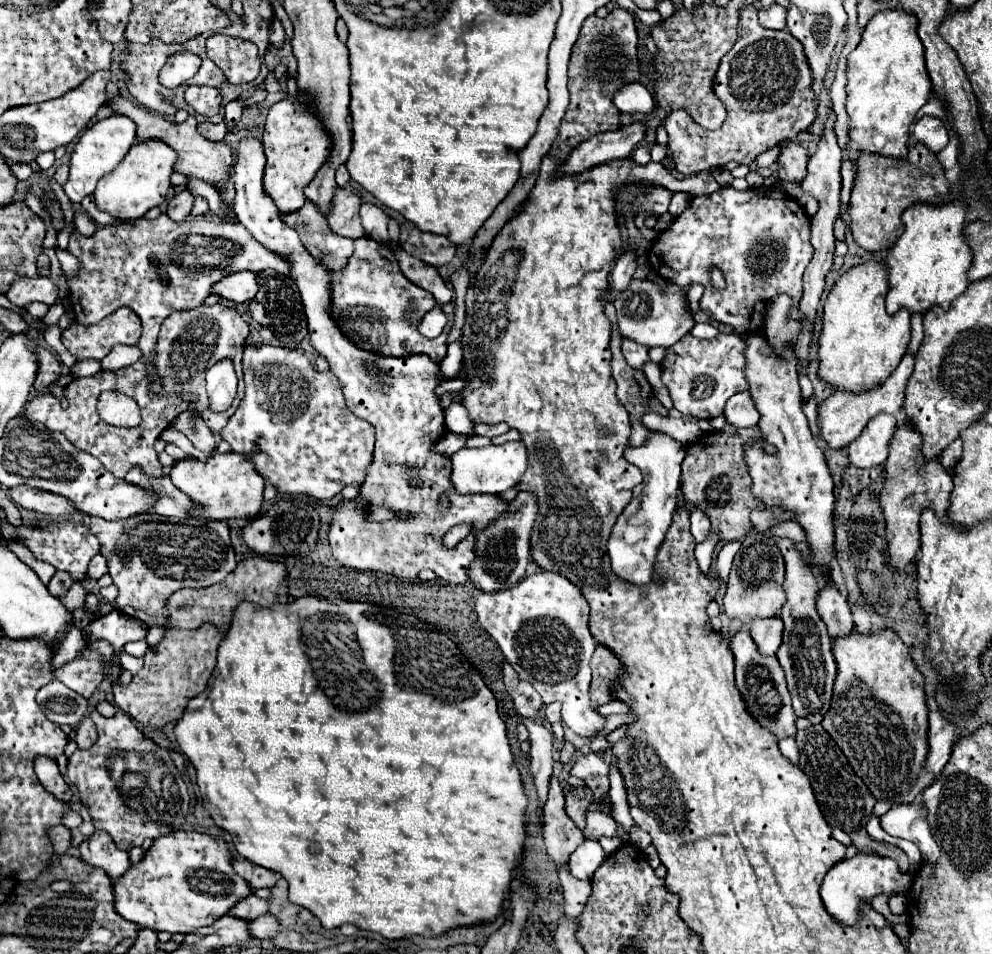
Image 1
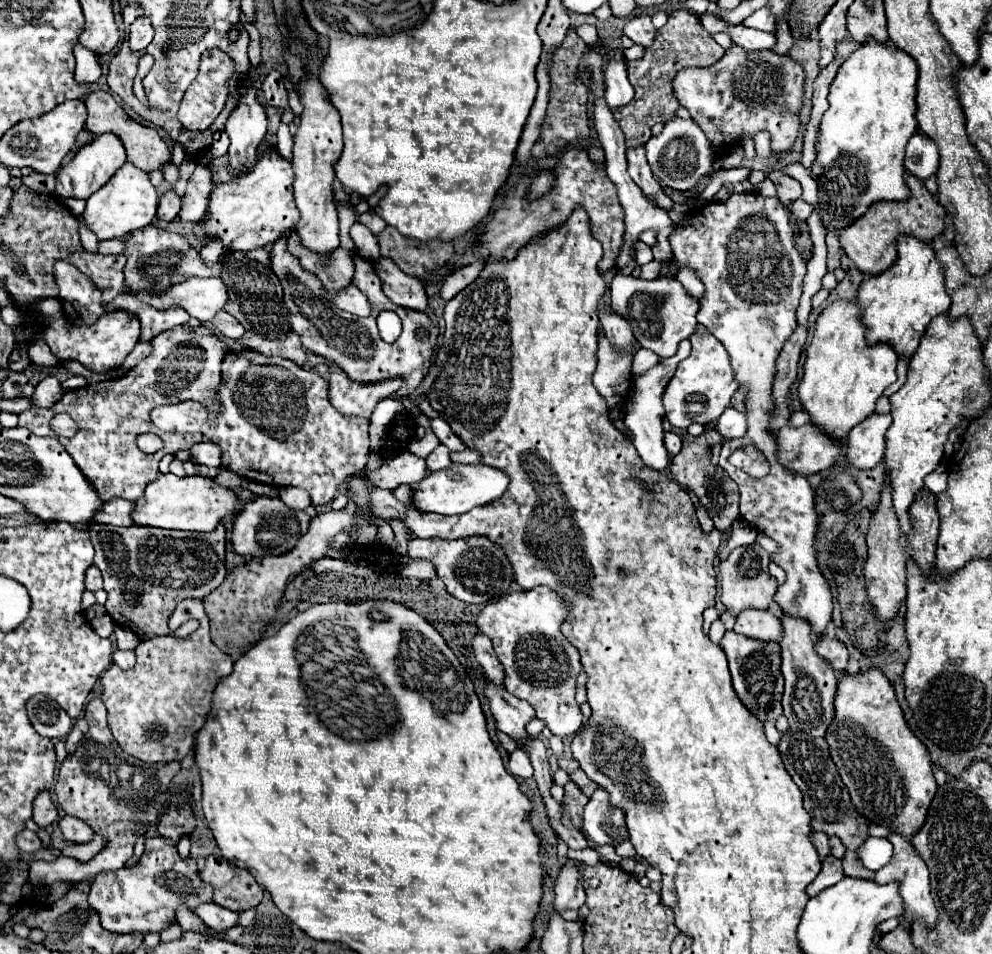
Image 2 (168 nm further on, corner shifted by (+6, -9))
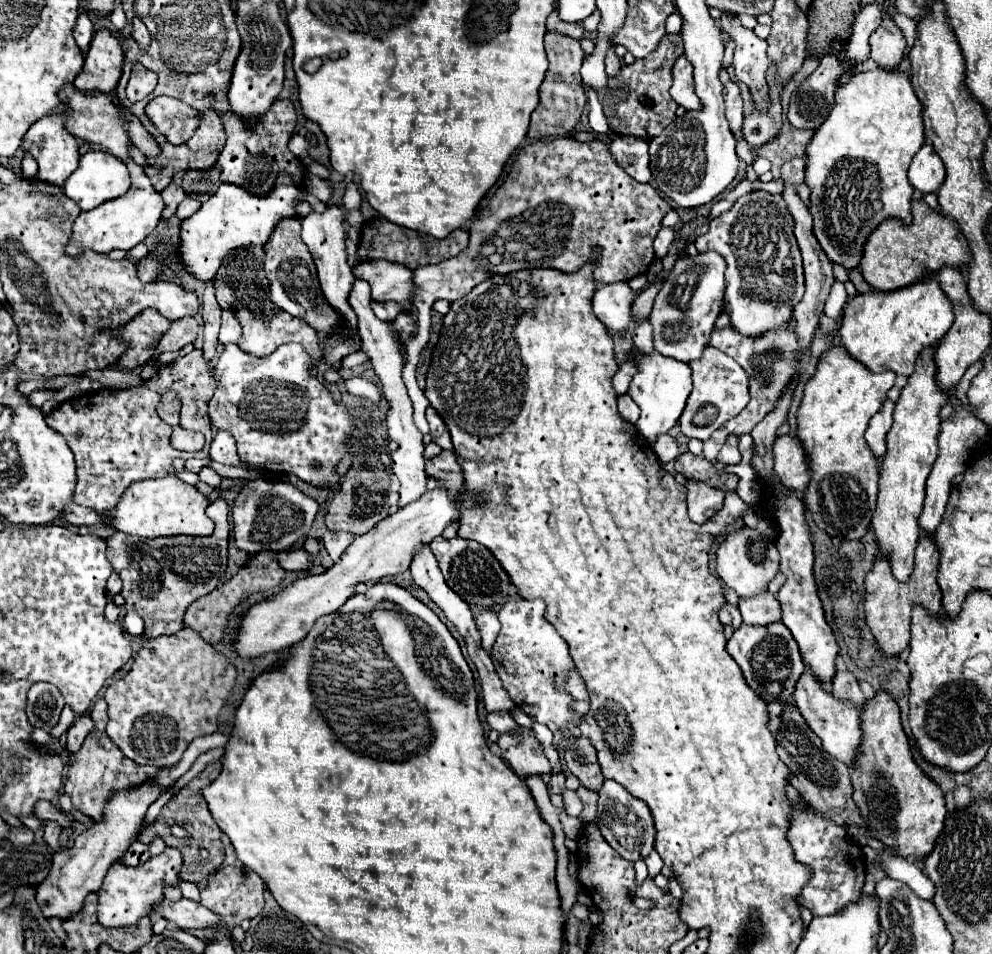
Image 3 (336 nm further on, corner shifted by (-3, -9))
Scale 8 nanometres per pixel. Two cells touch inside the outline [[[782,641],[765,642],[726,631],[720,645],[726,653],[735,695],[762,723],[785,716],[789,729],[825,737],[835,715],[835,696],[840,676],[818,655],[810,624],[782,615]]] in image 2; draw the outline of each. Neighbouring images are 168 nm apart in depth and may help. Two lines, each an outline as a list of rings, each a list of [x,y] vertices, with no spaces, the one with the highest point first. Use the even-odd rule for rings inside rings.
[[[782,615],[783,637],[781,646],[781,671],[785,686],[782,696],[783,716],[788,719],[789,729],[805,732],[809,736],[825,737],[835,715],[835,696],[840,676],[818,655],[810,624],[805,620],[791,619]]]
[[[726,631],[720,642],[726,653],[729,672],[735,695],[762,723],[783,716],[782,696],[785,686],[784,675],[781,671],[781,646],[779,641],[765,642],[754,640],[749,636]]]

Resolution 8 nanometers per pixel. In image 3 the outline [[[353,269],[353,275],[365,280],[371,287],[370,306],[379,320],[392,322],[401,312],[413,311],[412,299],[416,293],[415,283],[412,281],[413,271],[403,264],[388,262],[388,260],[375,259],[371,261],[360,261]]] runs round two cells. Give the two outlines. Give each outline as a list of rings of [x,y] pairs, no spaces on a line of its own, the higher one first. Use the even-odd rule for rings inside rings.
[[[375,259],[371,261],[360,261],[359,265],[353,269],[353,275],[365,280],[371,287],[371,299],[377,302],[396,302],[400,306],[406,307],[406,311],[413,311],[412,299],[416,293],[415,283],[412,281],[413,271],[403,264],[388,262],[388,260]]]
[[[377,300],[370,301],[371,309],[373,309],[374,314],[376,314],[379,320],[384,320],[384,322],[392,322],[401,312],[406,311],[406,307],[400,306],[396,302],[377,302]]]

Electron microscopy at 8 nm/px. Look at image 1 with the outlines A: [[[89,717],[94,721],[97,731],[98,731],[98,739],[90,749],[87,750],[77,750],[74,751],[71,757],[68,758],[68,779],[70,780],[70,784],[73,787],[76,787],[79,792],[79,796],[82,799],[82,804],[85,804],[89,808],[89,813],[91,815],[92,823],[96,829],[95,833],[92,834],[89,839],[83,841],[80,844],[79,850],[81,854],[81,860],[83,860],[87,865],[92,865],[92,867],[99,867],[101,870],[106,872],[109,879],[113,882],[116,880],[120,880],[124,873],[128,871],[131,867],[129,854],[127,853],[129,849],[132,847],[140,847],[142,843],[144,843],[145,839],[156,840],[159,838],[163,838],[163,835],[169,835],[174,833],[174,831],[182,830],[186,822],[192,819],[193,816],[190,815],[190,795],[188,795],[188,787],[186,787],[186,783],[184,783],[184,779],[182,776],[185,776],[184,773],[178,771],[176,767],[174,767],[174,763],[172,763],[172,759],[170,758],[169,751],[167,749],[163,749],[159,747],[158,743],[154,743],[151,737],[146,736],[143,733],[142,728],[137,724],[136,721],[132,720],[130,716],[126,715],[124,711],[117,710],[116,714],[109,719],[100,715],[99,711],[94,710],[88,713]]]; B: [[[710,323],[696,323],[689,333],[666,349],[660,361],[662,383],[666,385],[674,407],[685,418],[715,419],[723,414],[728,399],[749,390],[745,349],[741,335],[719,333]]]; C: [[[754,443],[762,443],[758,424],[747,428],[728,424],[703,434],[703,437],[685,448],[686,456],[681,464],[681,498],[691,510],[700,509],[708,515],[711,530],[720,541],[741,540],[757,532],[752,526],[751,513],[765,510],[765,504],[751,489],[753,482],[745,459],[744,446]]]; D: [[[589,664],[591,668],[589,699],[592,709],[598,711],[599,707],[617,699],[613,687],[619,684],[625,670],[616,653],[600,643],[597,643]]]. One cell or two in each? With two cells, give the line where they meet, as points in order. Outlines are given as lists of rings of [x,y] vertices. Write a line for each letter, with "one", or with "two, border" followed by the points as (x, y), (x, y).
A: two, border (96, 830), (103, 830), (119, 848), (126, 852)
B: two, border (689, 332), (700, 338), (711, 338), (718, 332)
C: one
D: one

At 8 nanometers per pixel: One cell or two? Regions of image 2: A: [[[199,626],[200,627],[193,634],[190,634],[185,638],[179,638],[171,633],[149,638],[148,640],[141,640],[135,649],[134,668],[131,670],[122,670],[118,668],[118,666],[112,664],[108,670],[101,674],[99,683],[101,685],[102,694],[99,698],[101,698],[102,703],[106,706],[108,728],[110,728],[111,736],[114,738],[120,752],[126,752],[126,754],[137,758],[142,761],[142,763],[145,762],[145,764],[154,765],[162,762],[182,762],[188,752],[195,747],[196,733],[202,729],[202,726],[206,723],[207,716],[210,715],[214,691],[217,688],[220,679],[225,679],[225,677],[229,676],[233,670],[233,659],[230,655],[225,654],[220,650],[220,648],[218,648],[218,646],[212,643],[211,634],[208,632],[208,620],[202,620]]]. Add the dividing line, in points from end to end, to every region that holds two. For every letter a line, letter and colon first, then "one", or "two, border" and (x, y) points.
A: one

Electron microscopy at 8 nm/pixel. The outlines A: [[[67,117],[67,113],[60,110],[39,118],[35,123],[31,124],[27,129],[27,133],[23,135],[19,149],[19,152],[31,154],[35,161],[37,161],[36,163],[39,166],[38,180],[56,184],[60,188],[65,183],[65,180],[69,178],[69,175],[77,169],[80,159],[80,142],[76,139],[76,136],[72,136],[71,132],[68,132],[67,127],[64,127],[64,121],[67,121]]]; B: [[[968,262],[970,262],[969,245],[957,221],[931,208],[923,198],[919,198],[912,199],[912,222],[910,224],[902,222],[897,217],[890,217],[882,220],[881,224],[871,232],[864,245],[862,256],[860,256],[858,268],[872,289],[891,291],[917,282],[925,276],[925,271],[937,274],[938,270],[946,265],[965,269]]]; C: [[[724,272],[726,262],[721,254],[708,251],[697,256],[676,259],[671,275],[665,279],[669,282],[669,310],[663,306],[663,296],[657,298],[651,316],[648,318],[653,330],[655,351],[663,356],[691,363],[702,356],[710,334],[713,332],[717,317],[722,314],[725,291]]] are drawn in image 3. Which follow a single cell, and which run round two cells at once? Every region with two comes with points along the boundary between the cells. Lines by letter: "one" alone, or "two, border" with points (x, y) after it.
A: one
B: one
C: one

